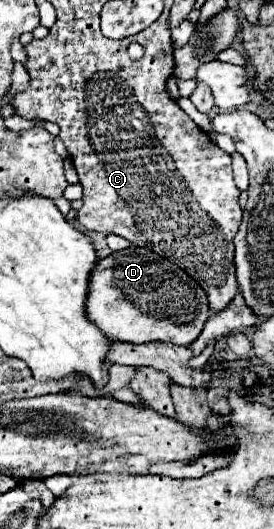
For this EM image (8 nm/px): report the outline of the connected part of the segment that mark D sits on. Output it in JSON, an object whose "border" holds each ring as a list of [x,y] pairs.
{"border":[[[129,247],[101,259],[89,285],[87,315],[113,341],[165,341],[187,347],[209,319],[209,301],[203,287],[179,265],[161,259],[147,247]]]}

